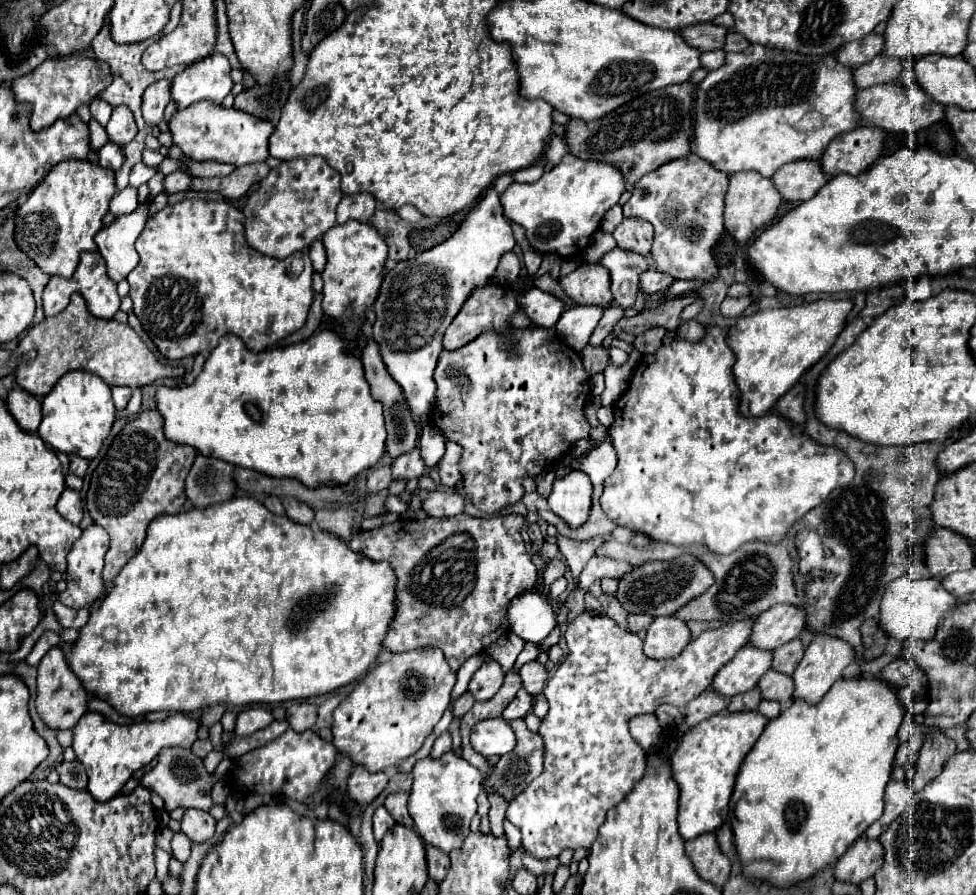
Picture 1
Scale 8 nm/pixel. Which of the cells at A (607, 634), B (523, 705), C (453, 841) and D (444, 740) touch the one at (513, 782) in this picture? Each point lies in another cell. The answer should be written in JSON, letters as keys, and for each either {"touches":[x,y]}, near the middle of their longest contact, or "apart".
{"A":{"touches":[538,774]},"B":{"touches":[516,718]},"C":{"touches":[482,784]},"D":"apart"}

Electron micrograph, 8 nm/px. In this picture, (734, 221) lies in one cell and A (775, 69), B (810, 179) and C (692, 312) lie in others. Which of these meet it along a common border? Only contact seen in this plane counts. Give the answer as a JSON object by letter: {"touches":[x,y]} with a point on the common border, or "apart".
{"A":{"touches":[751,170]},"B":{"touches":[777,190]},"C":"apart"}

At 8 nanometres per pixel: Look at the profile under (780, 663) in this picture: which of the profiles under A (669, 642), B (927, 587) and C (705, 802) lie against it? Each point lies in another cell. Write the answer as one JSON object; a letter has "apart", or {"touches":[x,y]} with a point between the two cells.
{"A":"apart","B":"apart","C":"apart"}

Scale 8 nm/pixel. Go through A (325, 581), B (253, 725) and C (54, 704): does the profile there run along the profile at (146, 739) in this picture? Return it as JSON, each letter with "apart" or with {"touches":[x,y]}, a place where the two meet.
{"A":{"touches":[181,712]},"B":"apart","C":{"touches":[79,719]}}

